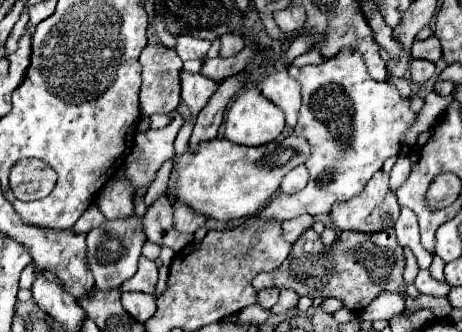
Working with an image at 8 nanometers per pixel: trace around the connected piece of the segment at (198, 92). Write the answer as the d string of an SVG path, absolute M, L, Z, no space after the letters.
M181 71L181 99L191 109L193 117L197 117L207 99L217 91L217 85L217 81L211 81L199 73Z

